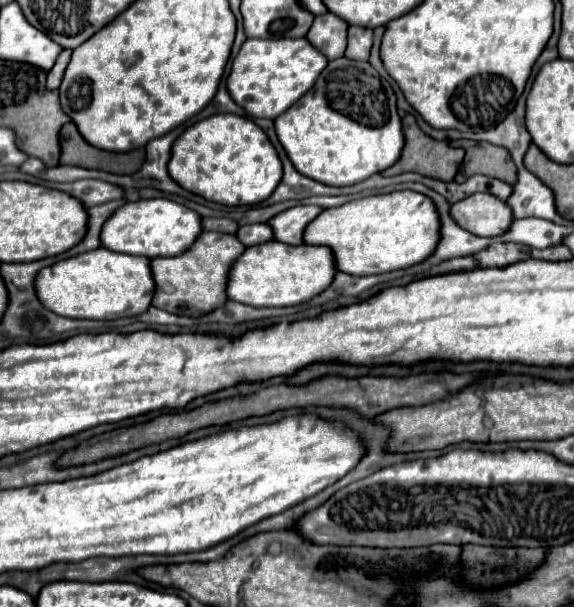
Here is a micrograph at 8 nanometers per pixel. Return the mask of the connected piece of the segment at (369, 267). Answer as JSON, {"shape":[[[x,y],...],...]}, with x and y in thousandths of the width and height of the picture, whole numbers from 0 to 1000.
{"shape":[[[699,313],[570,343],[535,376],[528,392],[538,404],[573,405],[584,418],[587,445],[639,455],[713,442],[744,428],[765,402],[765,382],[768,359],[751,326],[720,313]]]}

